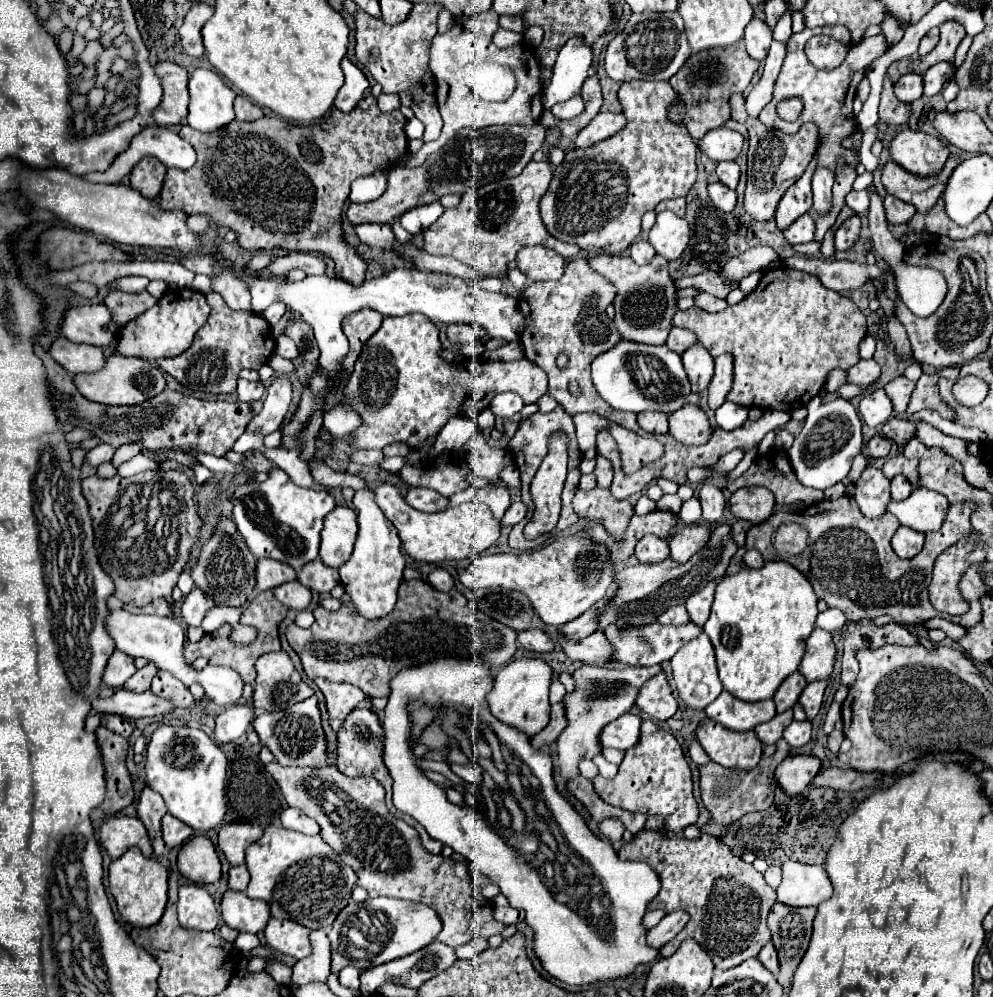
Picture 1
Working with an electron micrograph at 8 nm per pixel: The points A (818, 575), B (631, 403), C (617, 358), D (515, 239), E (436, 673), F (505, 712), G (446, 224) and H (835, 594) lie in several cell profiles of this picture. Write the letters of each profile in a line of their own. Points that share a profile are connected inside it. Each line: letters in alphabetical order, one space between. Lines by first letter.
A H
B C
D G
E
F

